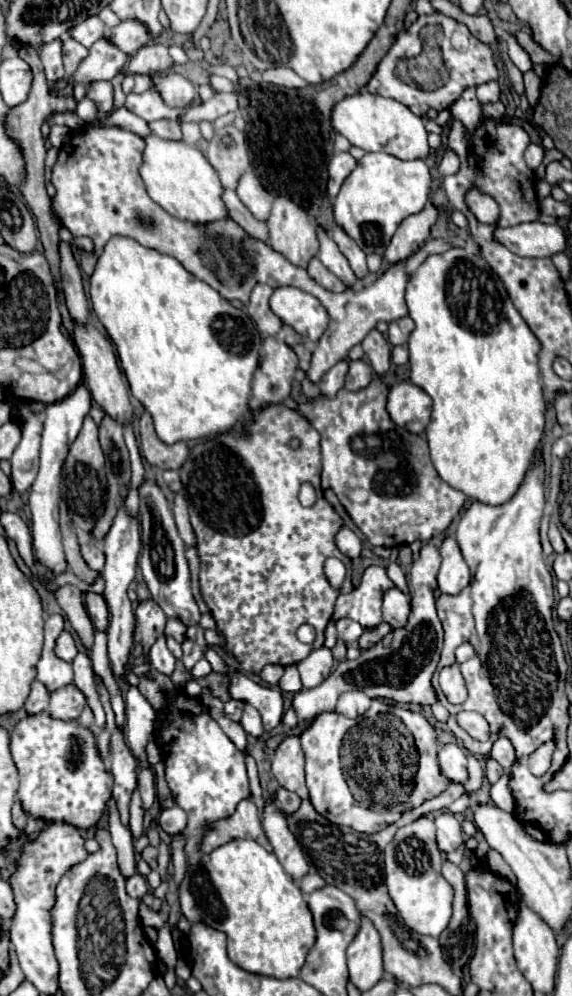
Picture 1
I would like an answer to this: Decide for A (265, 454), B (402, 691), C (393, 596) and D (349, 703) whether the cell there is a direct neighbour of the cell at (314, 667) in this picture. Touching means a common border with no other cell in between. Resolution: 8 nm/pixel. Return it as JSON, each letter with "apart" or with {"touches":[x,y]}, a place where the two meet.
{"A":{"touches":[308,654]},"B":{"touches":[321,682]},"C":"apart","D":"apart"}

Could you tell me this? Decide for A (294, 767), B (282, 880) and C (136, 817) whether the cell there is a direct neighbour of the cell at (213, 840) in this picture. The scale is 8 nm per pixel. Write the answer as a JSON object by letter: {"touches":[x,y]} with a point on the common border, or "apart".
{"A":"apart","B":{"touches":[242,838]},"C":"apart"}

